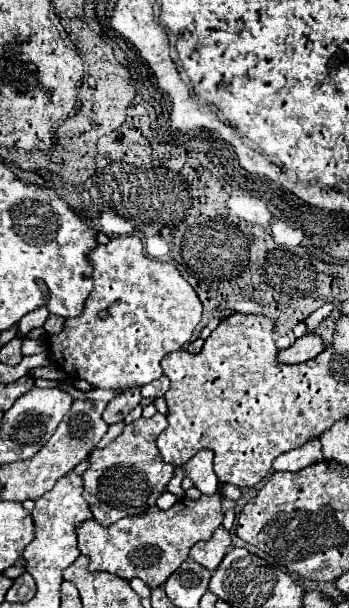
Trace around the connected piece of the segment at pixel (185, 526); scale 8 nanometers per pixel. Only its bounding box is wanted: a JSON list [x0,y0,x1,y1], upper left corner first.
[78,495,224,589]

